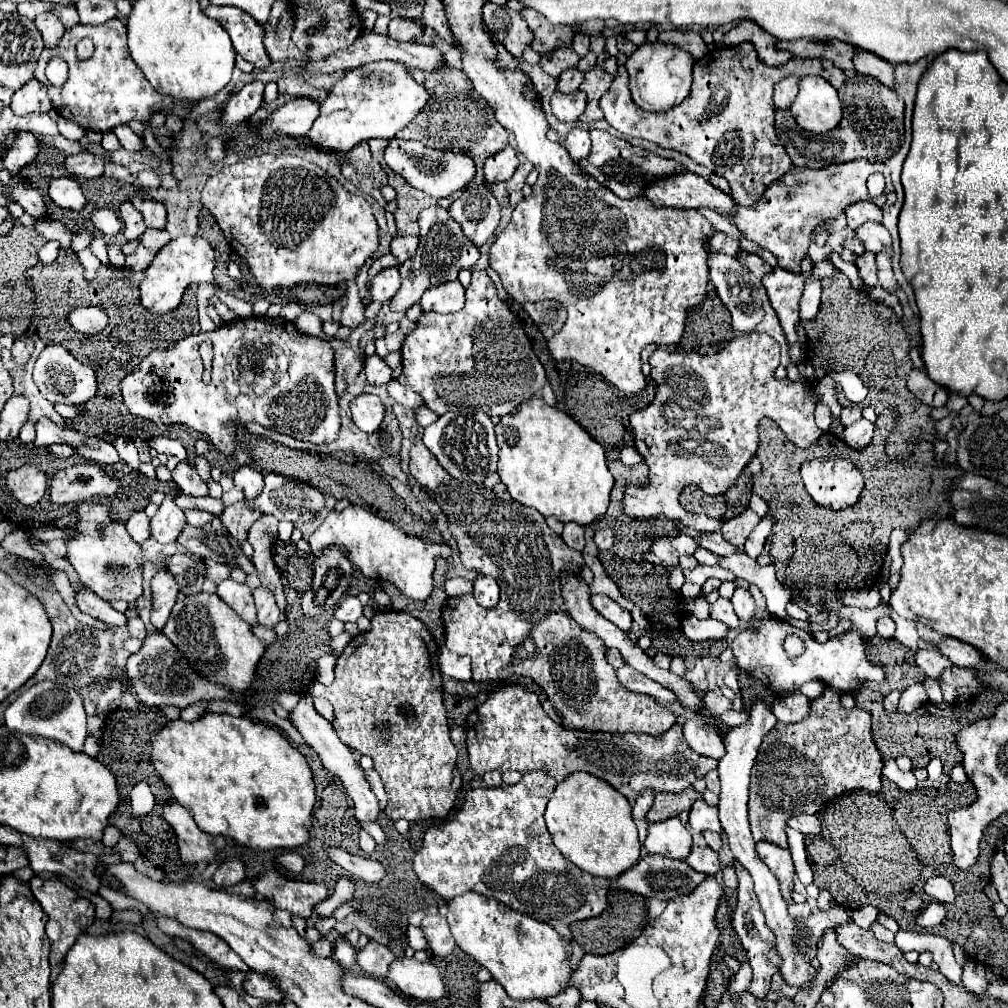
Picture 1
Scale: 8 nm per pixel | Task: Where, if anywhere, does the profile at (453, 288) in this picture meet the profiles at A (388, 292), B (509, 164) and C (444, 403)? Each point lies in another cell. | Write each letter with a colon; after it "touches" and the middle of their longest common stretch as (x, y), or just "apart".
A: apart
B: apart
C: touches (449, 313)

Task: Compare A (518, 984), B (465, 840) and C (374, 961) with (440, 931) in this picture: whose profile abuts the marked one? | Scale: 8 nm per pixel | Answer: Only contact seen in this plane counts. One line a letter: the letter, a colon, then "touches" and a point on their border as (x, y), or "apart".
A: touches (450, 931)
B: apart
C: apart

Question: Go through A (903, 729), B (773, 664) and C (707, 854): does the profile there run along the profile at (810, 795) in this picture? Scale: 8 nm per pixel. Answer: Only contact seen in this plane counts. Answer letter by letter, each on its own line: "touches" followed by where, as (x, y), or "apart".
A: touches (871, 730)
B: touches (833, 688)
C: apart

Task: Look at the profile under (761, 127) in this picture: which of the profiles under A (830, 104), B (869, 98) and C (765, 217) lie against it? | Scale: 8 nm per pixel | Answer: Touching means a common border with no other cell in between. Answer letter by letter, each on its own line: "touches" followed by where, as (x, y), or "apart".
A: touches (810, 74)
B: touches (780, 141)
C: touches (765, 189)

